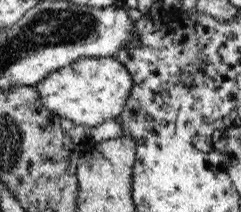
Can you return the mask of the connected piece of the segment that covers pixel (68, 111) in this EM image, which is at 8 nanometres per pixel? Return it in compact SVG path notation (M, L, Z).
M84 57L73 65L50 73L44 81L36 85L40 100L46 108L53 111L61 119L70 119L75 125L94 128L110 119L120 117L132 95L134 78L132 72L116 58L112 57Z

